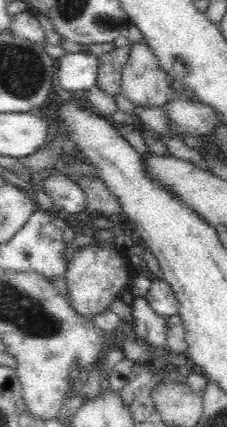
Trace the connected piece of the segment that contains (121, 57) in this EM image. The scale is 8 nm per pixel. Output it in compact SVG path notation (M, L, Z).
M130 47L114 48L97 59L97 83L108 96L121 95L122 68L130 56Z

